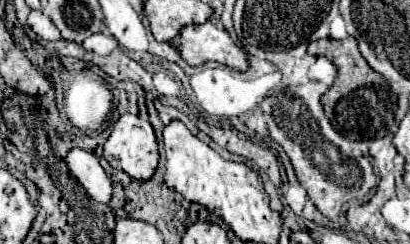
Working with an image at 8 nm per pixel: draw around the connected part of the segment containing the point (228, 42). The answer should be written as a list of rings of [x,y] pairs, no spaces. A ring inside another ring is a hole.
[[[205,21],[205,23],[195,23],[195,25],[187,25],[179,31],[177,35],[179,39],[179,53],[181,57],[189,63],[189,65],[203,65],[205,61],[219,61],[235,71],[247,71],[249,69],[249,63],[247,63],[247,55],[243,49],[239,49],[233,39],[229,37],[229,33],[225,29],[219,29],[215,27],[211,21]]]

